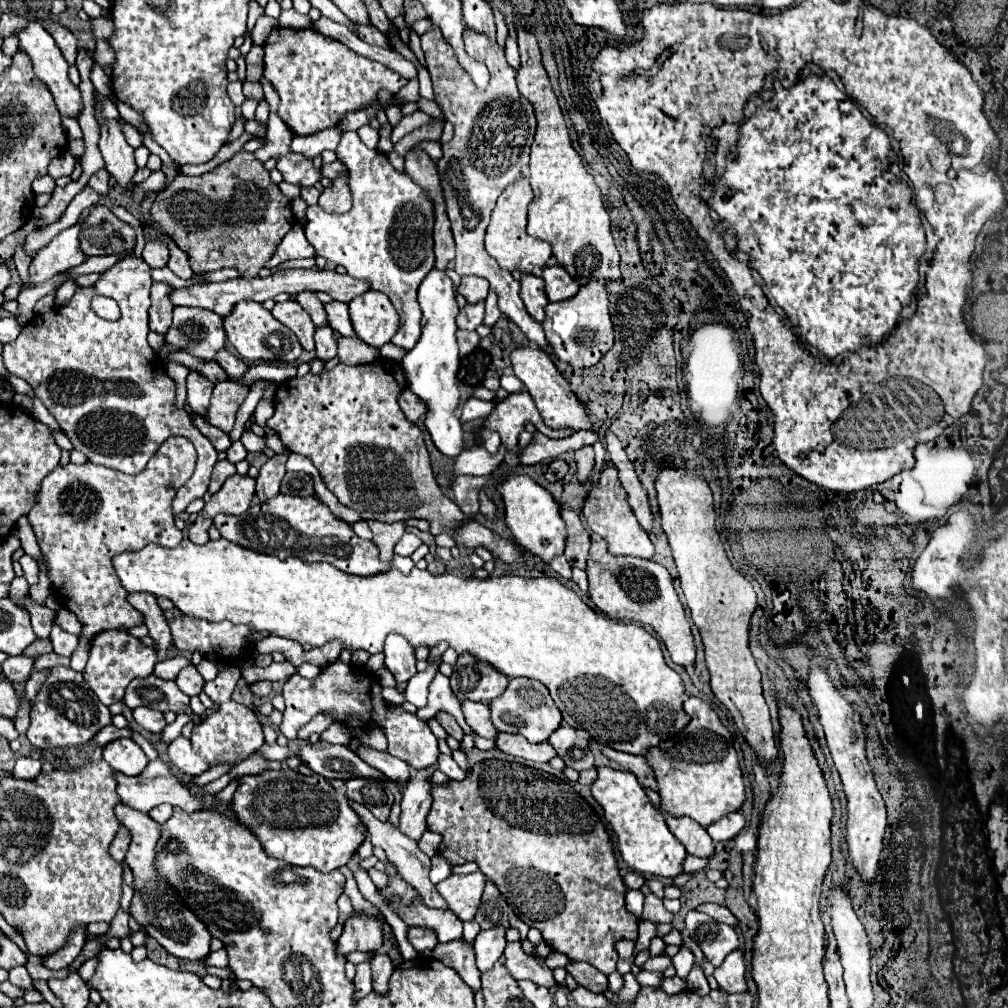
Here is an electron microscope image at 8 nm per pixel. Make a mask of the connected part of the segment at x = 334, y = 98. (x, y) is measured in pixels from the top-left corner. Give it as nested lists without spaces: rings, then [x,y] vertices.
[[[275,28],[271,30],[267,42],[265,42],[265,72],[263,76],[277,88],[277,94],[281,96],[279,104],[279,116],[281,120],[291,128],[297,136],[307,136],[321,132],[325,128],[337,126],[347,112],[359,110],[361,104],[369,104],[377,98],[377,92],[381,88],[389,90],[391,94],[397,94],[407,80],[401,78],[397,72],[389,70],[387,66],[373,62],[369,58],[363,58],[349,50],[345,44],[331,40],[317,30],[291,30],[291,28]]]

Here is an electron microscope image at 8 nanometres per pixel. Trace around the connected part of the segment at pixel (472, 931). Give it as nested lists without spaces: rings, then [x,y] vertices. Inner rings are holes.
[[[475,920],[463,922],[462,939],[467,943],[473,944],[480,930],[481,928]]]

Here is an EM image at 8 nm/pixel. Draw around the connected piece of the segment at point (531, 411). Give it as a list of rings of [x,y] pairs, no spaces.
[[[523,390],[519,394],[509,394],[505,400],[501,400],[495,406],[495,410],[487,416],[485,428],[499,432],[501,442],[507,446],[507,450],[517,450],[517,438],[519,438],[525,422],[531,422],[539,430],[547,430],[549,438],[565,438],[565,436],[573,434],[569,430],[547,428],[527,390]]]

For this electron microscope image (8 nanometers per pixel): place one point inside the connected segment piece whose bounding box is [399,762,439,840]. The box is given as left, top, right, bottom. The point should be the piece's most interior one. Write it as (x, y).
(417, 799)

